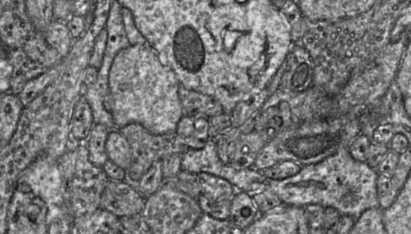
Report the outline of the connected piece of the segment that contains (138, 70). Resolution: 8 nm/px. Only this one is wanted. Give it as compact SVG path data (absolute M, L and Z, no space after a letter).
M149 44L131 45L120 50L109 72L109 94L113 97L111 114L116 129L138 123L155 135L175 132L184 116L179 87L175 73L161 63L158 53Z

